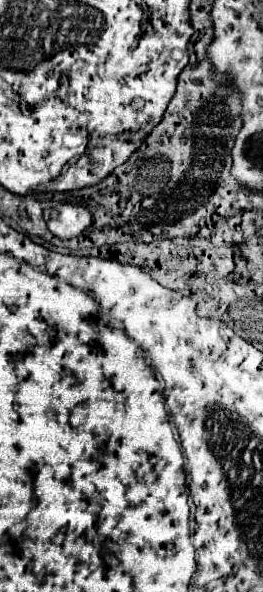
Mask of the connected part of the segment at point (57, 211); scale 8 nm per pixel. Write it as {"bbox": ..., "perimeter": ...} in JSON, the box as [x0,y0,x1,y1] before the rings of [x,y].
{"bbox":[45,205,91,239],"perimeter":[[[59,205],[45,211],[47,227],[59,239],[79,237],[91,225],[91,213],[77,205]]]}

